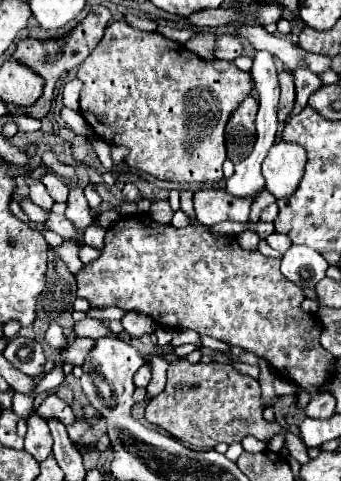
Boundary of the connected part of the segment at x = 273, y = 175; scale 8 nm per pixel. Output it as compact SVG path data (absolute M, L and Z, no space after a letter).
M275 142L263 160L263 178L265 188L277 198L291 196L305 172L307 156L305 150L299 144L287 144L287 142Z

